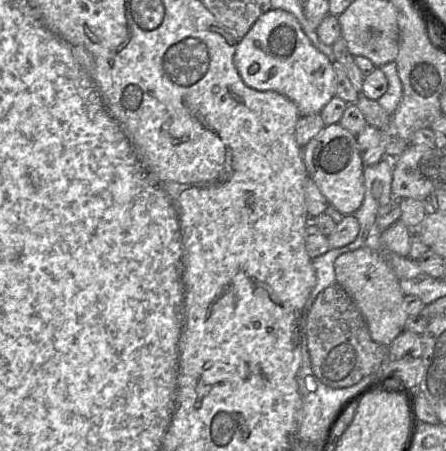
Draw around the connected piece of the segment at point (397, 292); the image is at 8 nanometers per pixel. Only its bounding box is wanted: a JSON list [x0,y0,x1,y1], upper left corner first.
[334,246,409,347]

